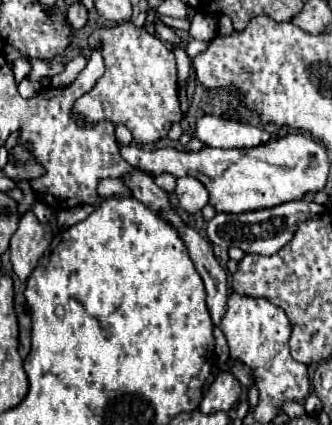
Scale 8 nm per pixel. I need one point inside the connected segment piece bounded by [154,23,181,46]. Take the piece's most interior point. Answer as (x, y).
(165, 33)

